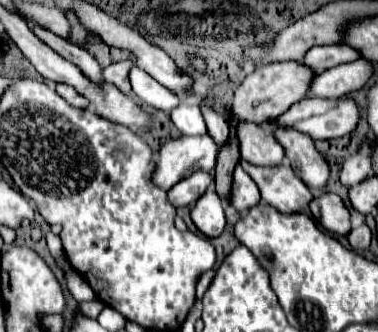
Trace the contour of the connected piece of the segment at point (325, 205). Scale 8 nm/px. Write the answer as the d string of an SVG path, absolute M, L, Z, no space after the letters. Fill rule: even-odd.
M322 193L320 197L312 199L310 211L326 231L336 235L350 233L350 211L336 193Z

